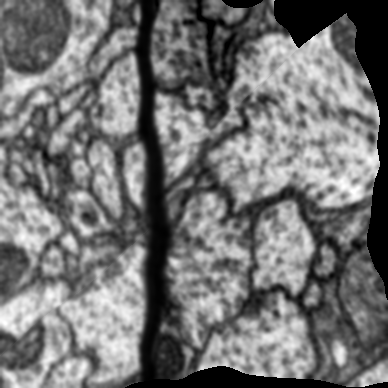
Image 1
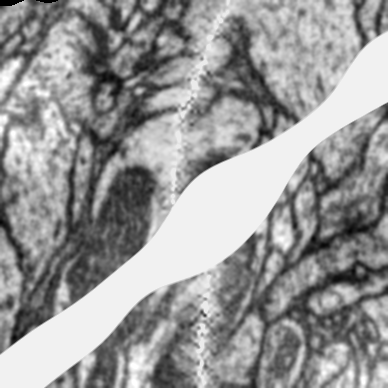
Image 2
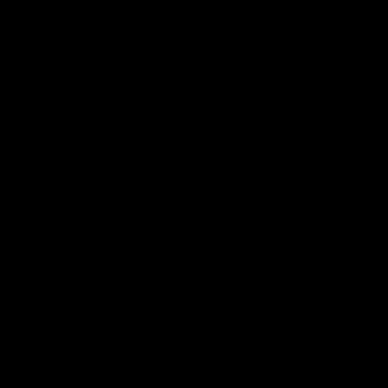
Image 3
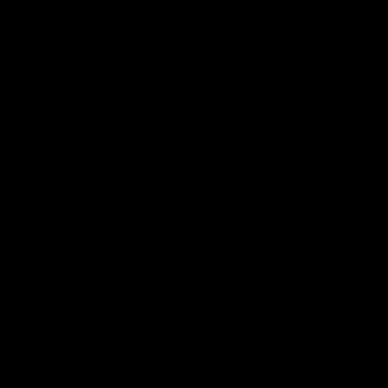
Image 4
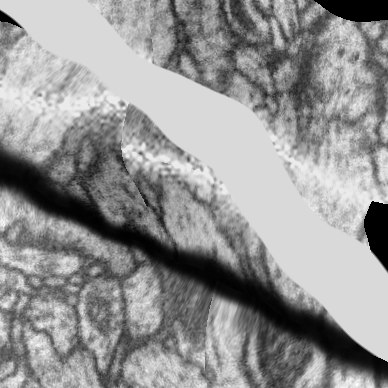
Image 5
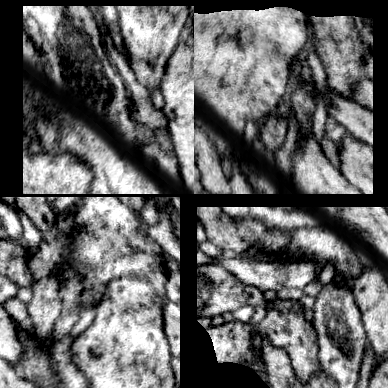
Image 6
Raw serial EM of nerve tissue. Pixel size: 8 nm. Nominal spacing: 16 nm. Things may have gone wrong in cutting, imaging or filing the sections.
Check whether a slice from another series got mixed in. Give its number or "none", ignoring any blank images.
1

